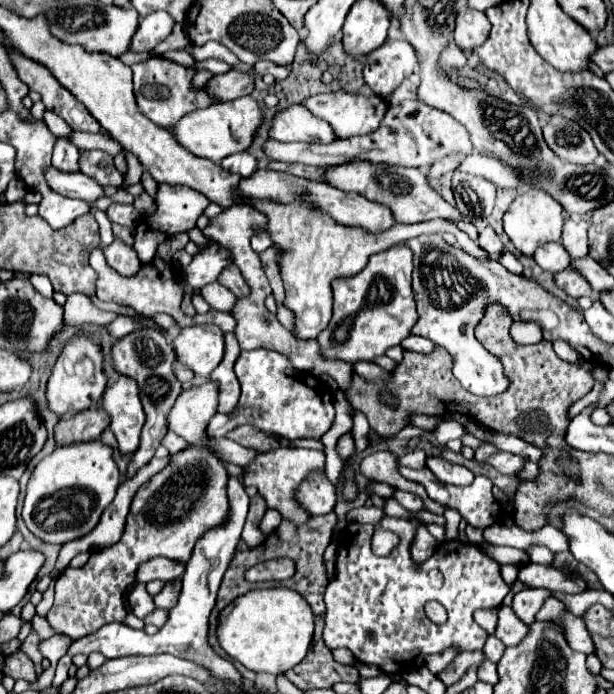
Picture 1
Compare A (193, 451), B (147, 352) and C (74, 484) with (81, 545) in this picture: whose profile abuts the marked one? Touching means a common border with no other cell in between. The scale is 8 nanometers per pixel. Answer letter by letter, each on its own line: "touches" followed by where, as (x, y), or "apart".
A: touches (125, 520)
B: touches (140, 468)
C: touches (98, 520)

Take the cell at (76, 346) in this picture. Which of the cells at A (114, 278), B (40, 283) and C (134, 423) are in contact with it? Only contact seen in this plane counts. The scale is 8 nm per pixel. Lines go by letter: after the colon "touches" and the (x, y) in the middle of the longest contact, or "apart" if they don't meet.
A: apart
B: apart
C: touches (103, 393)

